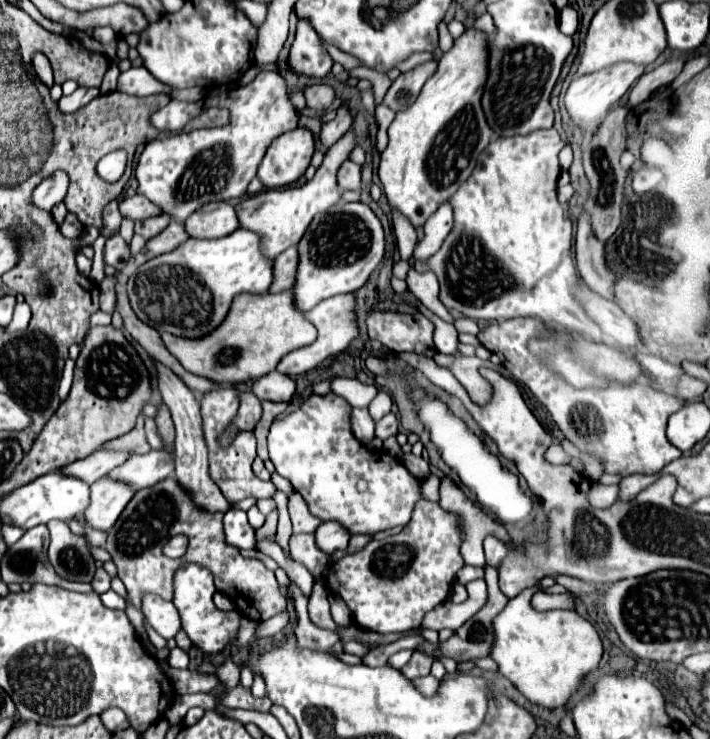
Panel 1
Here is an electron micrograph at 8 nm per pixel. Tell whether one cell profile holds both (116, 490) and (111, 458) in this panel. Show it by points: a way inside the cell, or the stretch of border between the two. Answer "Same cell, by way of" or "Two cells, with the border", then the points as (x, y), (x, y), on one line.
Two cells, with the border (90, 485), (93, 484), (94, 481), (100, 480), (102, 477), (108, 477)

